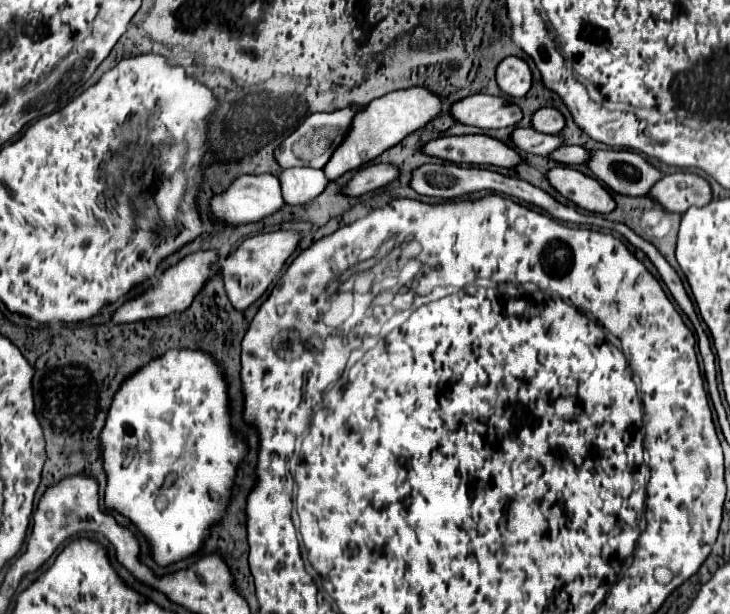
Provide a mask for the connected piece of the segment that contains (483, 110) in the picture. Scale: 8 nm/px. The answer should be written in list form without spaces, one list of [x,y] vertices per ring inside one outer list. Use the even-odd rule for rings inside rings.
[[[473,94],[451,104],[449,114],[455,122],[477,126],[477,128],[505,128],[515,126],[521,120],[521,110],[505,98],[487,94]]]

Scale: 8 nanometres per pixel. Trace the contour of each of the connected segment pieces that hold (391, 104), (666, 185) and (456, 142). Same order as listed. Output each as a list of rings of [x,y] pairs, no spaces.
[[[427,88],[395,90],[381,98],[371,100],[353,116],[349,132],[345,134],[339,148],[333,152],[331,160],[323,166],[323,172],[327,172],[329,180],[335,180],[349,170],[357,170],[359,166],[375,160],[383,150],[399,144],[407,134],[423,128],[439,110],[441,110],[439,98],[431,94]]]
[[[675,172],[663,176],[647,194],[651,200],[661,204],[667,212],[683,214],[691,206],[705,206],[711,202],[709,184],[687,172]]]
[[[485,134],[435,138],[423,144],[421,152],[453,164],[493,164],[501,168],[521,164],[521,154],[517,150]]]

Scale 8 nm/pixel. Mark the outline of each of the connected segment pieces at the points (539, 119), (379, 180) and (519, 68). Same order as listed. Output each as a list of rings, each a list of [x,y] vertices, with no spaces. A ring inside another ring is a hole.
[[[541,108],[533,114],[531,126],[543,134],[559,134],[559,130],[565,126],[565,118],[555,108]]]
[[[371,164],[365,168],[359,168],[355,172],[355,176],[343,186],[343,194],[345,196],[361,196],[365,192],[383,188],[385,184],[389,184],[391,180],[397,178],[397,168],[391,164]]]
[[[509,56],[497,66],[497,84],[507,96],[523,98],[531,88],[531,70],[521,58]]]

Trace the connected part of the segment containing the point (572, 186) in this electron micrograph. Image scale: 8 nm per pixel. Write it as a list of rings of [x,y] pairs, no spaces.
[[[555,166],[545,174],[545,178],[561,196],[569,198],[583,210],[607,214],[615,208],[611,194],[595,178],[575,168]]]

